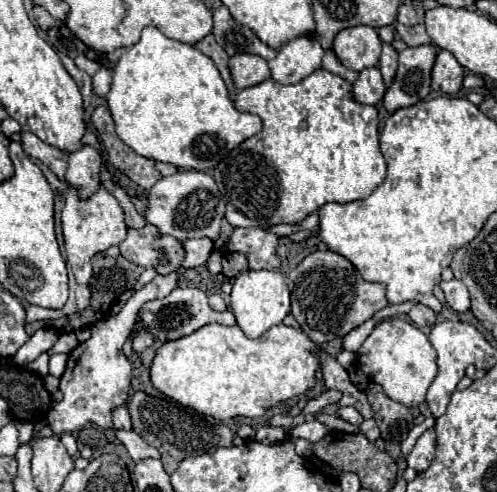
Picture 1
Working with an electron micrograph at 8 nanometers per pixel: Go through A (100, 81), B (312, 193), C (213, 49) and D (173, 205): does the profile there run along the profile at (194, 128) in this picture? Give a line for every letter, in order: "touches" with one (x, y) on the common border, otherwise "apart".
A: touches (110, 82)
B: touches (245, 139)
C: touches (216, 69)
D: touches (196, 169)

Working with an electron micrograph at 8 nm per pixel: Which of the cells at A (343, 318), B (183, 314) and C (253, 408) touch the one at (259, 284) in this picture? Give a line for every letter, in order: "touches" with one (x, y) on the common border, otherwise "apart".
A: touches (289, 292)
B: touches (234, 317)
C: touches (257, 337)

